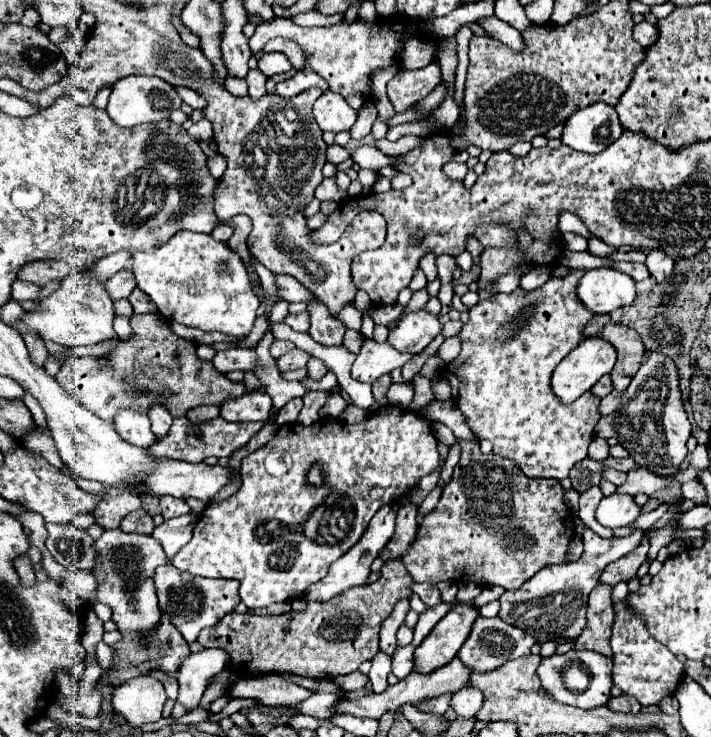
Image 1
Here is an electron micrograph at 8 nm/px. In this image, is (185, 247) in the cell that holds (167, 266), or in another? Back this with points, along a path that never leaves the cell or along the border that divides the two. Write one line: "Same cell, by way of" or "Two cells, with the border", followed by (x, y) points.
Same cell, by way of (175, 255)

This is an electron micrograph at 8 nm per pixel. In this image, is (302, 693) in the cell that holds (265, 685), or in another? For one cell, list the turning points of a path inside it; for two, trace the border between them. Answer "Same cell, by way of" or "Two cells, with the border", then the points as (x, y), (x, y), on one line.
Same cell, by way of (284, 693)

